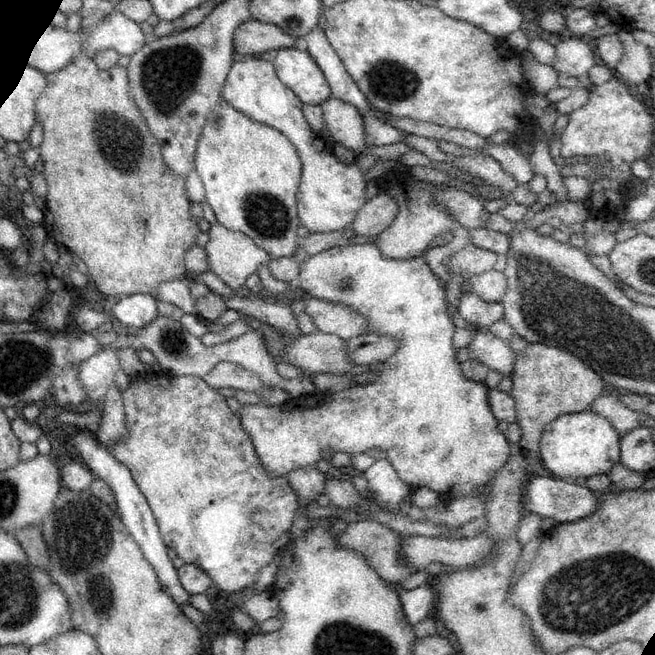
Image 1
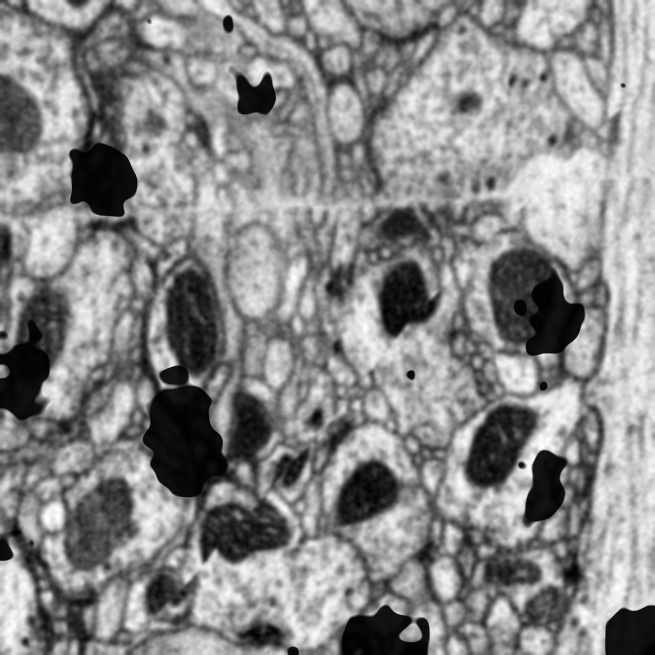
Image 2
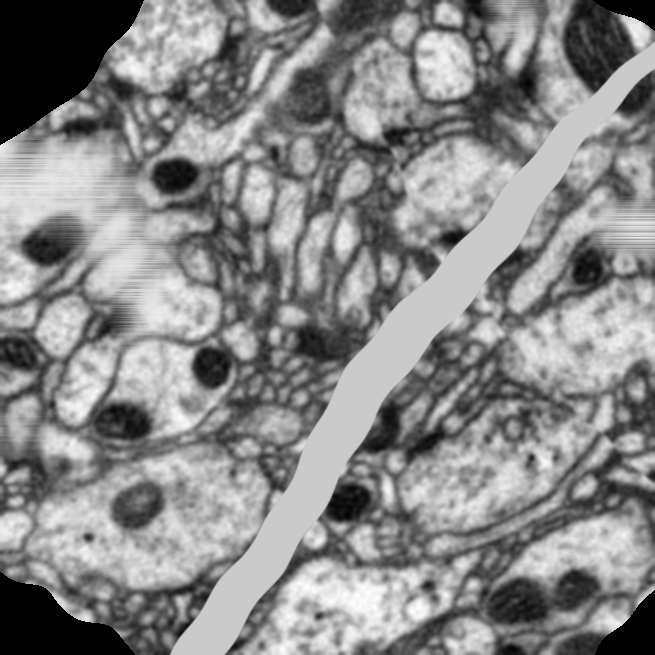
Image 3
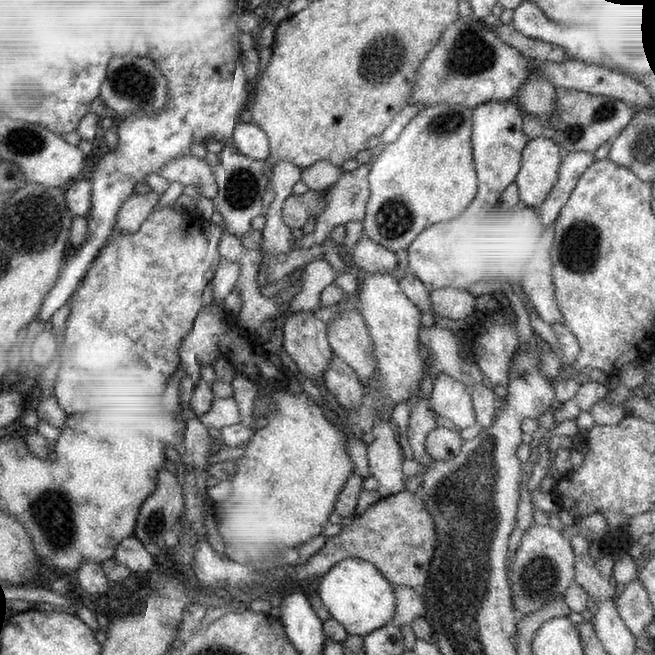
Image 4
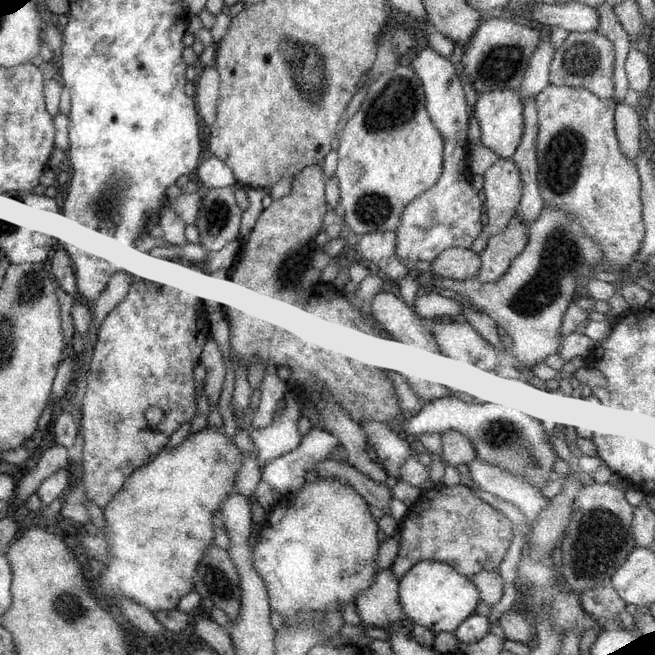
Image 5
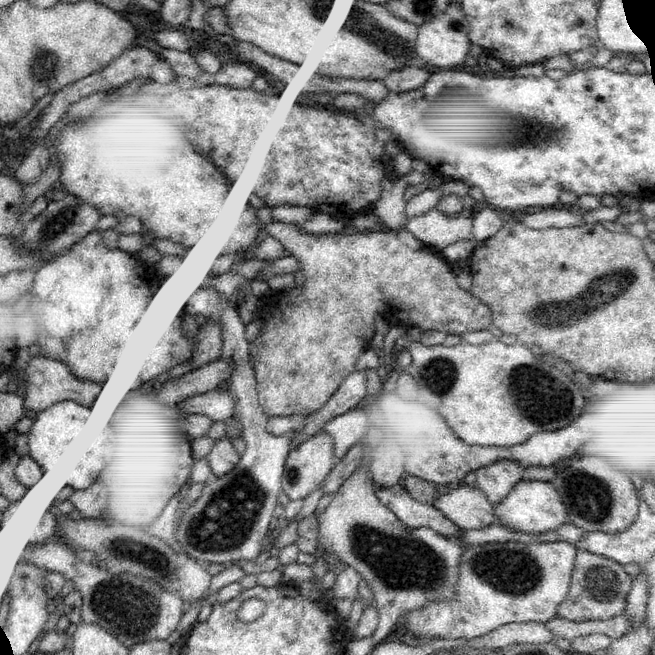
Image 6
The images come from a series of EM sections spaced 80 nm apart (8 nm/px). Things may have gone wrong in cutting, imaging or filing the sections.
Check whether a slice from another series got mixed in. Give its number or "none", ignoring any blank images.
2

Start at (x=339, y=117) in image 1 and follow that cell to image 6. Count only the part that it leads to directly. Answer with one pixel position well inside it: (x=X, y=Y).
(x=466, y=506)

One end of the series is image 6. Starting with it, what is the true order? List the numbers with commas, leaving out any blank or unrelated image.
6, 5, 3, 4, 1

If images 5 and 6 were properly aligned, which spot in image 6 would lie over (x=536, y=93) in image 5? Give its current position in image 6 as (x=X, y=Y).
(x=562, y=538)

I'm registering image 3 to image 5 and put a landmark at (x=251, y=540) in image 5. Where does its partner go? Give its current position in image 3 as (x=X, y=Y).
(x=538, y=261)

